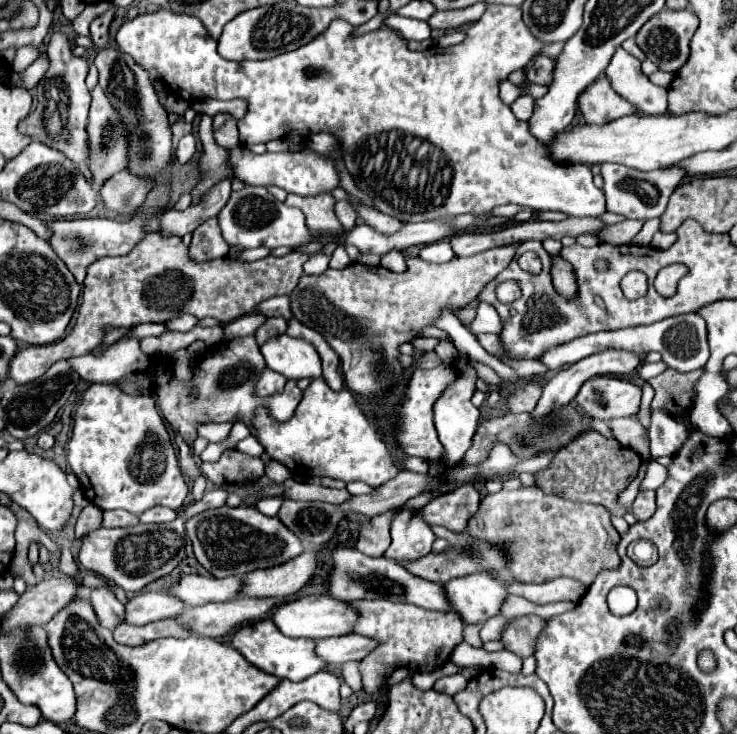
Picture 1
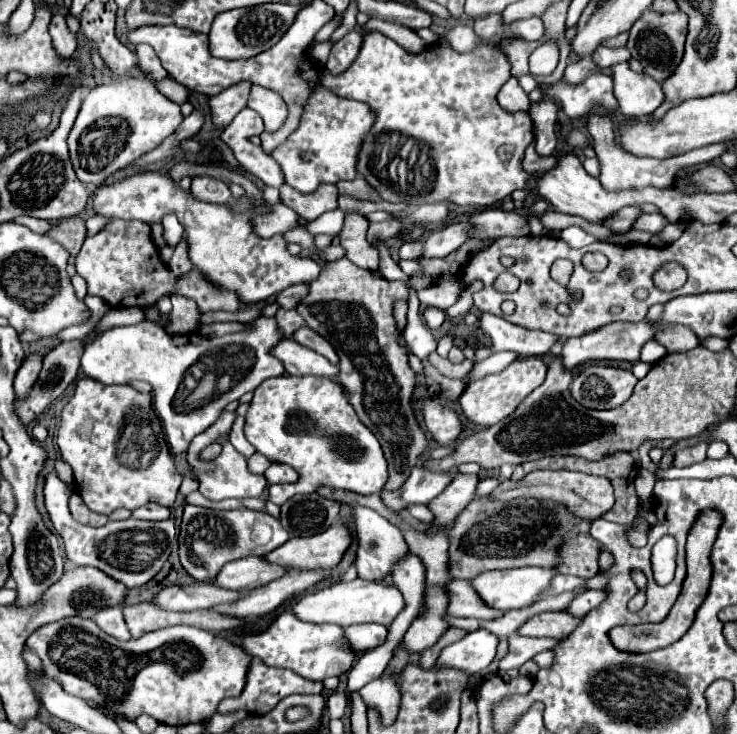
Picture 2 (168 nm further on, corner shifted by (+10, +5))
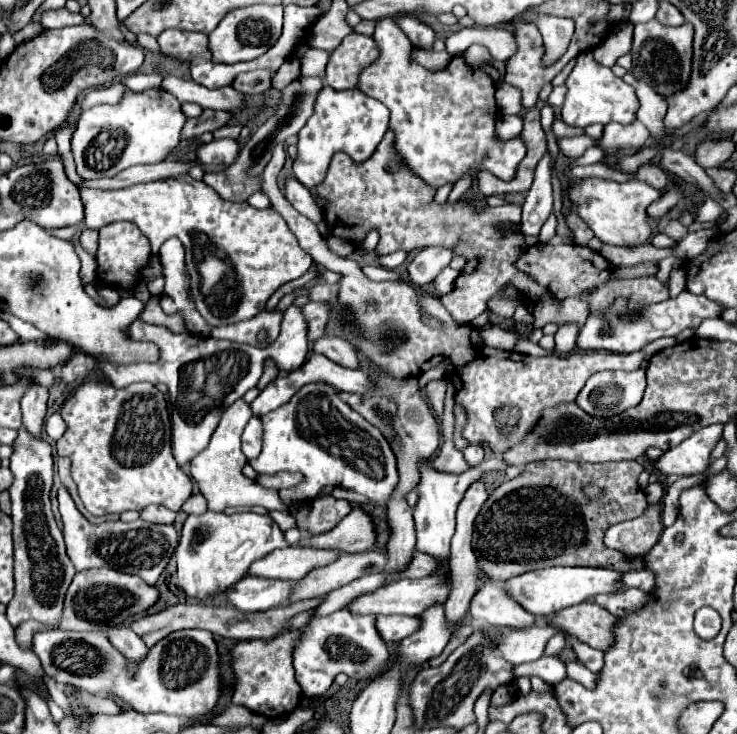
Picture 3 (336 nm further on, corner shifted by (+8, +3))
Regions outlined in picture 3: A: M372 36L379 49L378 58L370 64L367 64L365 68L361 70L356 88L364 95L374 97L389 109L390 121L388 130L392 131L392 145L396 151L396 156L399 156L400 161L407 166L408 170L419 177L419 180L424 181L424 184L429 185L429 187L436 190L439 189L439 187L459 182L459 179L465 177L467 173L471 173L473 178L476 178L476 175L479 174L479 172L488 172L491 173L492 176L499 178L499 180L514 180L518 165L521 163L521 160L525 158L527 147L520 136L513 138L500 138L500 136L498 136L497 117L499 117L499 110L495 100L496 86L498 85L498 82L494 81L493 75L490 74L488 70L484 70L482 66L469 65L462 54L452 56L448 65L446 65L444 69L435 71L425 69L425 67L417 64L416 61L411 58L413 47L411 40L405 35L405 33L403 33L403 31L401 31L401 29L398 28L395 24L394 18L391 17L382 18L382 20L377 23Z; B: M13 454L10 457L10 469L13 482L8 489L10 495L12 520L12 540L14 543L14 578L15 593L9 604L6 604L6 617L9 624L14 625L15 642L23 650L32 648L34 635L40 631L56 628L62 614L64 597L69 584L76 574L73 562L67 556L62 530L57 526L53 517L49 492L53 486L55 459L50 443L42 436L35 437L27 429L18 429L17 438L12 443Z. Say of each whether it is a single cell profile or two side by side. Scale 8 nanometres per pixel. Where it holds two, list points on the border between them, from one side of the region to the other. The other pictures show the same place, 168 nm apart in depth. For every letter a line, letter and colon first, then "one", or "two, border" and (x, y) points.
A: one
B: two, border (14, 626), (24, 620), (34, 619), (50, 627)

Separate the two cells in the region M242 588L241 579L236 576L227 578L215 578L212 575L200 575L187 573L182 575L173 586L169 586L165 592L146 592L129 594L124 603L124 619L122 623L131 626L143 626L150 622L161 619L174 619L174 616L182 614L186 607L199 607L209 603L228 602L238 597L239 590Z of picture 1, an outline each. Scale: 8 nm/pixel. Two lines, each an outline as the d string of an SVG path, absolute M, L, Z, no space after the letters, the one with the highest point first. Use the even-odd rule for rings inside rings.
M187 573L182 575L173 586L169 586L164 593L168 596L174 596L177 600L184 602L186 607L199 607L209 603L228 602L238 597L239 590L242 588L241 579L236 576L228 576L227 578L215 578L212 575L200 575L196 573Z
M142 591L129 594L124 603L122 623L131 626L143 626L161 619L174 619L182 614L186 605L174 596L162 592Z

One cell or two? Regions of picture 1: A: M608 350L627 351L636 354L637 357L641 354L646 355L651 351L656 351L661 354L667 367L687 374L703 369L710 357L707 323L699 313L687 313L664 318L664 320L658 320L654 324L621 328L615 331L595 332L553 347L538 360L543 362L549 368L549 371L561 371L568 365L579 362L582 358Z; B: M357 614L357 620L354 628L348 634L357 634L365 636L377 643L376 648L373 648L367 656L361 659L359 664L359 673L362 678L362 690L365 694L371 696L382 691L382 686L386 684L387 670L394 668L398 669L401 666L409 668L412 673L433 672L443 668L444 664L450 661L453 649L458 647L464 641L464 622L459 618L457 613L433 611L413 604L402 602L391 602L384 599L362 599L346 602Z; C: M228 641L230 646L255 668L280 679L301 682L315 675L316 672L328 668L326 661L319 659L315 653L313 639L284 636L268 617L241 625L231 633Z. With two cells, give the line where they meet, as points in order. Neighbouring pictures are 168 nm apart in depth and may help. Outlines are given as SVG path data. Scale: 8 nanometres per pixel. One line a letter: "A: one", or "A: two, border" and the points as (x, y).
A: one
B: one
C: one

